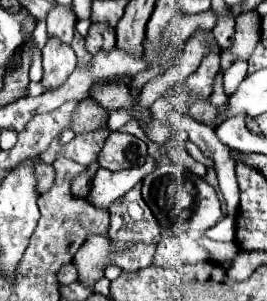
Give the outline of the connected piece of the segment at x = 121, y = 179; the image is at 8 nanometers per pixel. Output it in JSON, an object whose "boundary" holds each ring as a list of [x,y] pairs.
{"boundary":[[[146,156],[144,168],[130,168],[130,170],[118,170],[118,172],[100,168],[92,180],[92,190],[88,194],[88,200],[100,208],[108,208],[110,200],[116,200],[118,196],[126,194],[136,182],[140,182],[146,174],[150,174],[154,166],[156,166],[156,160],[152,156]]]}

